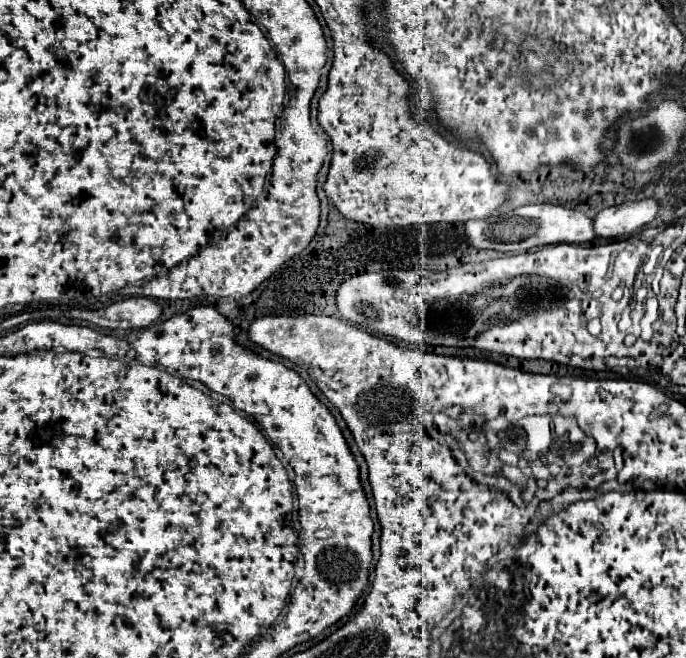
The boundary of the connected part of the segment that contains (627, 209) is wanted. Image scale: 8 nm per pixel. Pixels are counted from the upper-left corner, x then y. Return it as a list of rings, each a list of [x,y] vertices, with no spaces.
[[[642,199],[642,201],[632,201],[602,209],[594,217],[594,235],[598,239],[634,235],[654,219],[656,211],[658,211],[658,203],[654,199]]]

